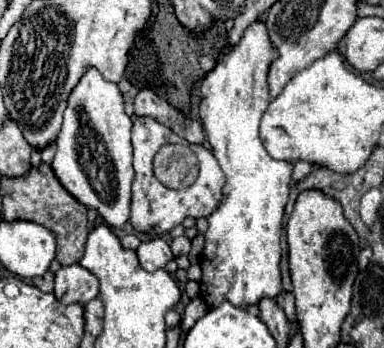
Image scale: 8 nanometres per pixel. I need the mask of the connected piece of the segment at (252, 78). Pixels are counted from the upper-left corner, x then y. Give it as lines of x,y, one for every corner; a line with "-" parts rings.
257,20
245,30
241,42
235,44
229,54
223,54
217,60
215,68
199,84
201,124
211,144
213,156
217,158
227,178
223,186
223,200
219,202
215,212
209,214
209,228
205,232
205,250
201,258
201,296
209,308
215,308
225,300
237,308
247,308
249,304
257,304
261,298
275,298
281,292
281,226
285,204
289,198
293,164
285,160
273,160
259,138
259,120
271,100
267,70
277,56
279,52
267,34
265,22

